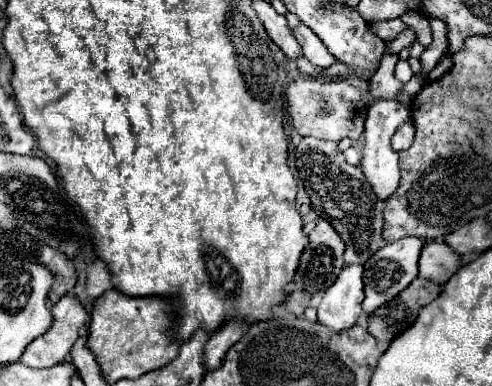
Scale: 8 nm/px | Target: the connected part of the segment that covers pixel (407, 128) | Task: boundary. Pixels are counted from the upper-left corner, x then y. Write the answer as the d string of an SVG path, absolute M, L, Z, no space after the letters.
M407 120L407 122L401 124L401 126L397 128L397 132L393 134L393 138L391 138L391 148L393 148L393 150L405 150L407 146L413 144L413 136L415 136L413 122Z

